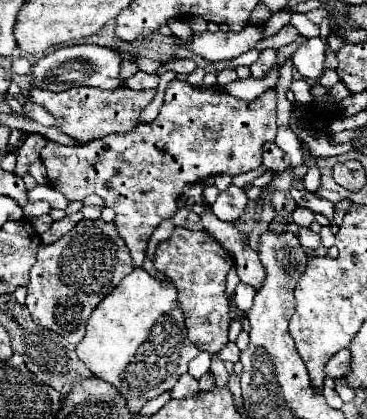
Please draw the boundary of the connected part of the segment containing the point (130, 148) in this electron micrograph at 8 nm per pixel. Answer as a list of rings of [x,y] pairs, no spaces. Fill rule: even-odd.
[[[174,79],[164,93],[164,103],[154,121],[142,123],[136,131],[128,135],[106,135],[98,141],[84,145],[60,145],[56,141],[46,141],[40,159],[46,167],[48,181],[56,191],[60,191],[68,201],[84,201],[88,195],[96,193],[106,201],[106,207],[116,211],[116,227],[120,237],[126,241],[134,265],[142,267],[148,239],[162,219],[176,213],[176,199],[184,193],[186,185],[200,183],[212,175],[226,173],[238,175],[262,165],[262,145],[274,141],[276,137],[276,89],[268,89],[254,101],[240,101],[226,91],[216,87],[192,87],[186,81]]]

